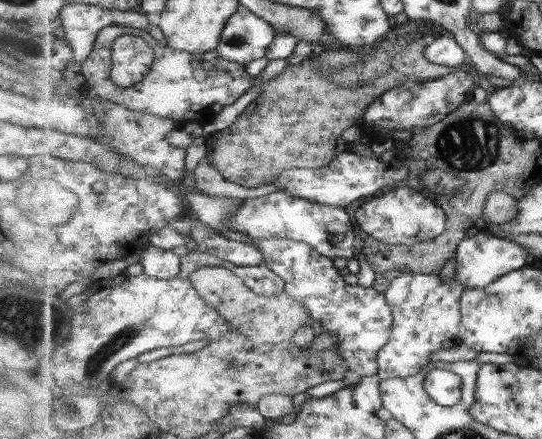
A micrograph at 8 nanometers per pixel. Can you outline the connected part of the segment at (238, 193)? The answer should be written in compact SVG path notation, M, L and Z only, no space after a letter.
M204 158L193 172L195 187L200 193L213 198L232 198L244 200L267 196L279 190L274 184L260 186L258 188L246 188L240 184L228 181L228 179L214 166L210 158Z

